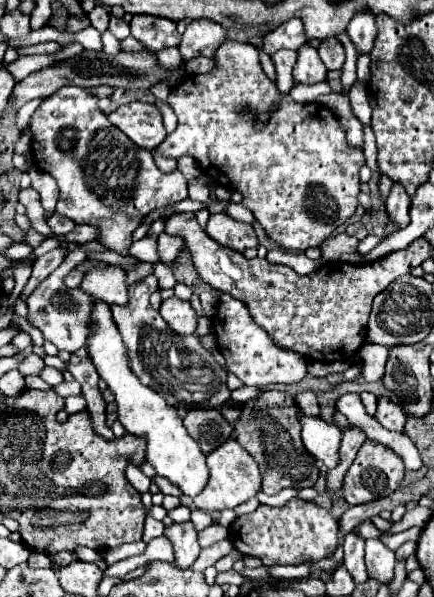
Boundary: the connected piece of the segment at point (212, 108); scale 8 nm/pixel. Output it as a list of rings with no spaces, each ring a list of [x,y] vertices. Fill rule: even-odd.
[[[225,40],[225,42],[219,46],[217,54],[215,54],[215,68],[213,68],[211,72],[207,72],[207,74],[185,76],[185,80],[179,82],[179,86],[175,86],[175,88],[171,90],[167,102],[169,102],[169,106],[173,108],[173,112],[177,114],[179,124],[177,124],[177,130],[171,132],[171,134],[161,142],[161,146],[157,148],[157,152],[163,154],[163,156],[167,156],[167,158],[175,158],[175,160],[181,158],[181,156],[185,156],[185,154],[193,156],[193,158],[199,162],[201,170],[203,170],[211,180],[215,180],[217,184],[221,184],[221,186],[225,186],[225,188],[231,188],[231,190],[235,190],[237,194],[241,194],[241,204],[253,212],[255,220],[263,226],[263,230],[267,232],[267,236],[269,236],[271,240],[275,240],[281,248],[285,248],[285,250],[295,250],[295,252],[305,252],[307,248],[319,246],[319,244],[325,242],[341,224],[345,224],[345,222],[355,214],[357,196],[361,194],[359,170],[365,166],[363,150],[359,150],[359,148],[355,148],[355,146],[351,146],[351,144],[347,142],[345,130],[341,128],[339,120],[333,116],[333,112],[331,112],[329,108],[319,106],[319,104],[315,104],[315,102],[299,104],[299,102],[291,100],[291,96],[281,94],[281,92],[277,90],[275,82],[265,76],[261,64],[259,64],[259,56],[255,54],[255,46],[253,46],[253,44],[241,44],[241,42]],[[267,112],[269,112],[269,122],[259,130],[259,128],[257,128],[257,122],[259,122],[259,118],[261,118],[263,114],[267,114]]]

